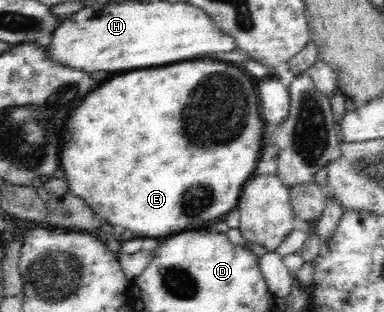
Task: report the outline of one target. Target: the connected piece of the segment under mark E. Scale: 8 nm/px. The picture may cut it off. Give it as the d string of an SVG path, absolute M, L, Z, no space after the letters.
M202 58L202 60L186 60L170 66L158 66L158 68L142 68L142 70L130 70L124 74L116 74L108 78L100 88L86 94L86 98L74 108L74 114L68 118L66 126L70 138L62 144L60 150L60 169L64 172L64 180L67 181L69 193L84 201L89 206L102 206L102 210L96 210L101 222L108 222L116 228L121 236L129 235L132 238L154 238L156 240L166 238L170 234L180 234L186 230L198 230L202 227L212 228L216 222L224 220L232 210L237 209L245 185L253 178L258 160L261 158L262 136L269 131L262 114L260 104L256 98L254 80L238 65L230 66L226 61L216 58Z

